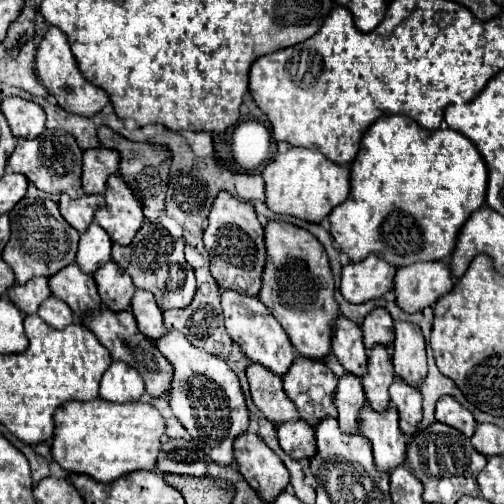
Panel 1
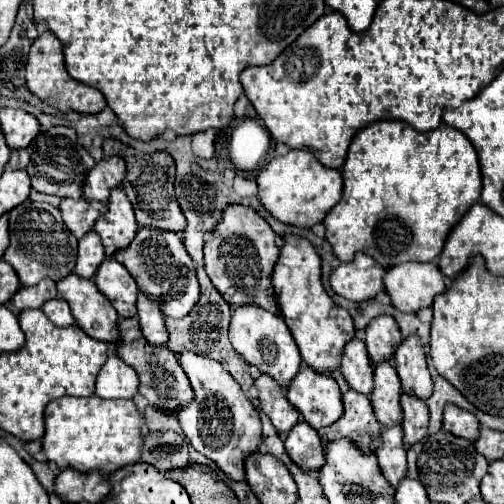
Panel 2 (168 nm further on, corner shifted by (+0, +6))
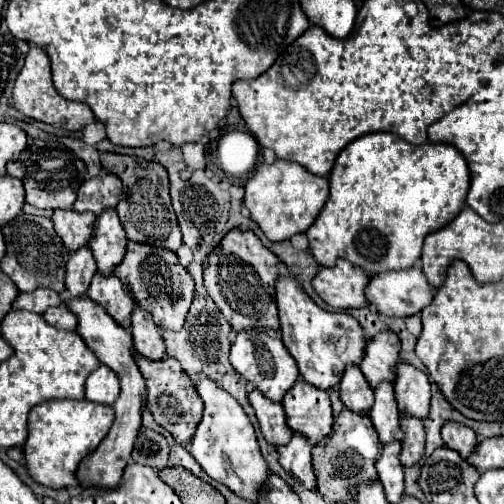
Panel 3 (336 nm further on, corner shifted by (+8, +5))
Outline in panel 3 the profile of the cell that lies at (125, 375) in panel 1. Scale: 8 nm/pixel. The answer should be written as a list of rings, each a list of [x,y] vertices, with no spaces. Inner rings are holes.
[[[100,365],[88,379],[86,379],[86,399],[94,403],[104,403],[104,405],[114,405],[120,393],[120,377]]]

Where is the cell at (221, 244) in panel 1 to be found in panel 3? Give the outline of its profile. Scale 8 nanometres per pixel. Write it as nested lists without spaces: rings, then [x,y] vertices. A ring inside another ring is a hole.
[[[230,229],[206,257],[204,285],[222,315],[236,331],[244,329],[280,329],[274,283],[278,279],[278,257],[262,245],[250,229]]]

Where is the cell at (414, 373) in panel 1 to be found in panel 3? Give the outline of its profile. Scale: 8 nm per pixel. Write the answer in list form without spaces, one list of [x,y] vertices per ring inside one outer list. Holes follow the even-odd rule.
[[[400,361],[396,365],[396,381],[394,381],[394,393],[398,401],[398,409],[402,413],[414,415],[414,417],[428,417],[430,407],[430,381],[426,373],[416,369],[410,363]]]

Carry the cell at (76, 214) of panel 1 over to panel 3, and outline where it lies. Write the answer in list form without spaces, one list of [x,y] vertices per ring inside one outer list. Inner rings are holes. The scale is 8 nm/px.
[[[54,209],[52,221],[54,221],[54,229],[60,235],[60,239],[64,241],[64,245],[70,251],[76,251],[88,243],[96,215],[90,211],[76,213],[74,209],[68,209],[68,211]]]

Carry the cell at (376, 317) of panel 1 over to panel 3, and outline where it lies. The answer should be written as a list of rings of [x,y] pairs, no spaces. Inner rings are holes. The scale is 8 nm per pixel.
[[[380,331],[366,343],[360,369],[370,387],[376,387],[380,381],[394,381],[394,369],[400,361],[398,351],[400,339],[392,331]]]

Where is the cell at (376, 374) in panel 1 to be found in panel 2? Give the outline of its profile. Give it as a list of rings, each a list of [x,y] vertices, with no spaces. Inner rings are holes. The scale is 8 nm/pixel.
[[[380,362],[374,366],[374,390],[370,394],[370,402],[374,408],[376,420],[390,428],[402,422],[402,408],[400,408],[400,380],[390,362]]]

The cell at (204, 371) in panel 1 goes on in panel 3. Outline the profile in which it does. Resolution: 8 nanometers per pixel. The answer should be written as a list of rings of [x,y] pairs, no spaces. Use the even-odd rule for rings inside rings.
[[[196,375],[194,387],[204,401],[204,411],[188,445],[190,455],[214,481],[226,485],[242,499],[256,501],[258,489],[268,477],[268,465],[258,449],[256,433],[246,411],[236,403],[236,399],[232,399],[232,395],[228,395],[228,391],[216,387],[212,379],[206,379],[206,375]]]

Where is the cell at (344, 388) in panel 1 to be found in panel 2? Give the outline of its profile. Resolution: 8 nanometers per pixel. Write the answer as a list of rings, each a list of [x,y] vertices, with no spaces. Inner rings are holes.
[[[348,390],[342,396],[344,402],[344,416],[332,424],[330,428],[324,428],[320,432],[324,442],[348,438],[352,444],[356,444],[364,454],[372,454],[380,448],[380,432],[382,426],[376,422],[370,398],[364,394],[358,394],[354,390]]]

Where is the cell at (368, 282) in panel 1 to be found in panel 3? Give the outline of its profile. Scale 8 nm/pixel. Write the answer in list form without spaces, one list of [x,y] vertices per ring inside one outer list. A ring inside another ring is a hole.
[[[338,259],[334,267],[320,267],[312,285],[328,305],[350,309],[368,305],[364,295],[368,281],[370,277],[364,269],[348,263],[346,259]]]

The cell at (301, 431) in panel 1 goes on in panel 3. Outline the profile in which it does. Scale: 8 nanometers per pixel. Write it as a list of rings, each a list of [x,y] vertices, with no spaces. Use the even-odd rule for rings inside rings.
[[[294,433],[286,445],[278,447],[280,465],[286,473],[294,475],[304,487],[316,487],[316,475],[312,469],[312,443],[304,437]]]

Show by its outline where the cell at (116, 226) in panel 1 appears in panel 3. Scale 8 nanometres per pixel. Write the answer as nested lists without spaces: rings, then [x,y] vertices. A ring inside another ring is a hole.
[[[104,209],[102,215],[96,219],[92,239],[88,241],[88,247],[92,249],[98,271],[102,275],[110,275],[112,269],[122,261],[126,253],[126,243],[128,239],[116,215],[116,209]]]

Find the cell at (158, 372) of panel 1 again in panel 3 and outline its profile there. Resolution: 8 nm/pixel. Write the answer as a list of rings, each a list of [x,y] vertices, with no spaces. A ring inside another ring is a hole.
[[[134,351],[134,359],[136,359],[140,373],[146,379],[146,391],[148,391],[146,407],[150,409],[154,421],[158,425],[162,425],[166,431],[170,431],[180,445],[186,445],[200,421],[200,415],[202,415],[202,399],[196,393],[190,377],[184,373],[180,363],[172,357],[166,357],[160,361],[150,361]]]

